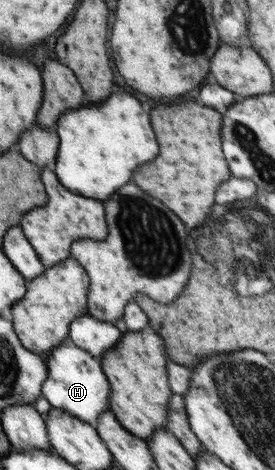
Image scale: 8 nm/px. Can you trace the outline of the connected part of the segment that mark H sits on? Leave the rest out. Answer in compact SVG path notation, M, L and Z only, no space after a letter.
M68 339L47 353L48 378L43 384L43 395L52 407L63 409L66 413L80 418L83 422L96 427L101 414L111 410L111 383L104 373L100 357L78 347Z

